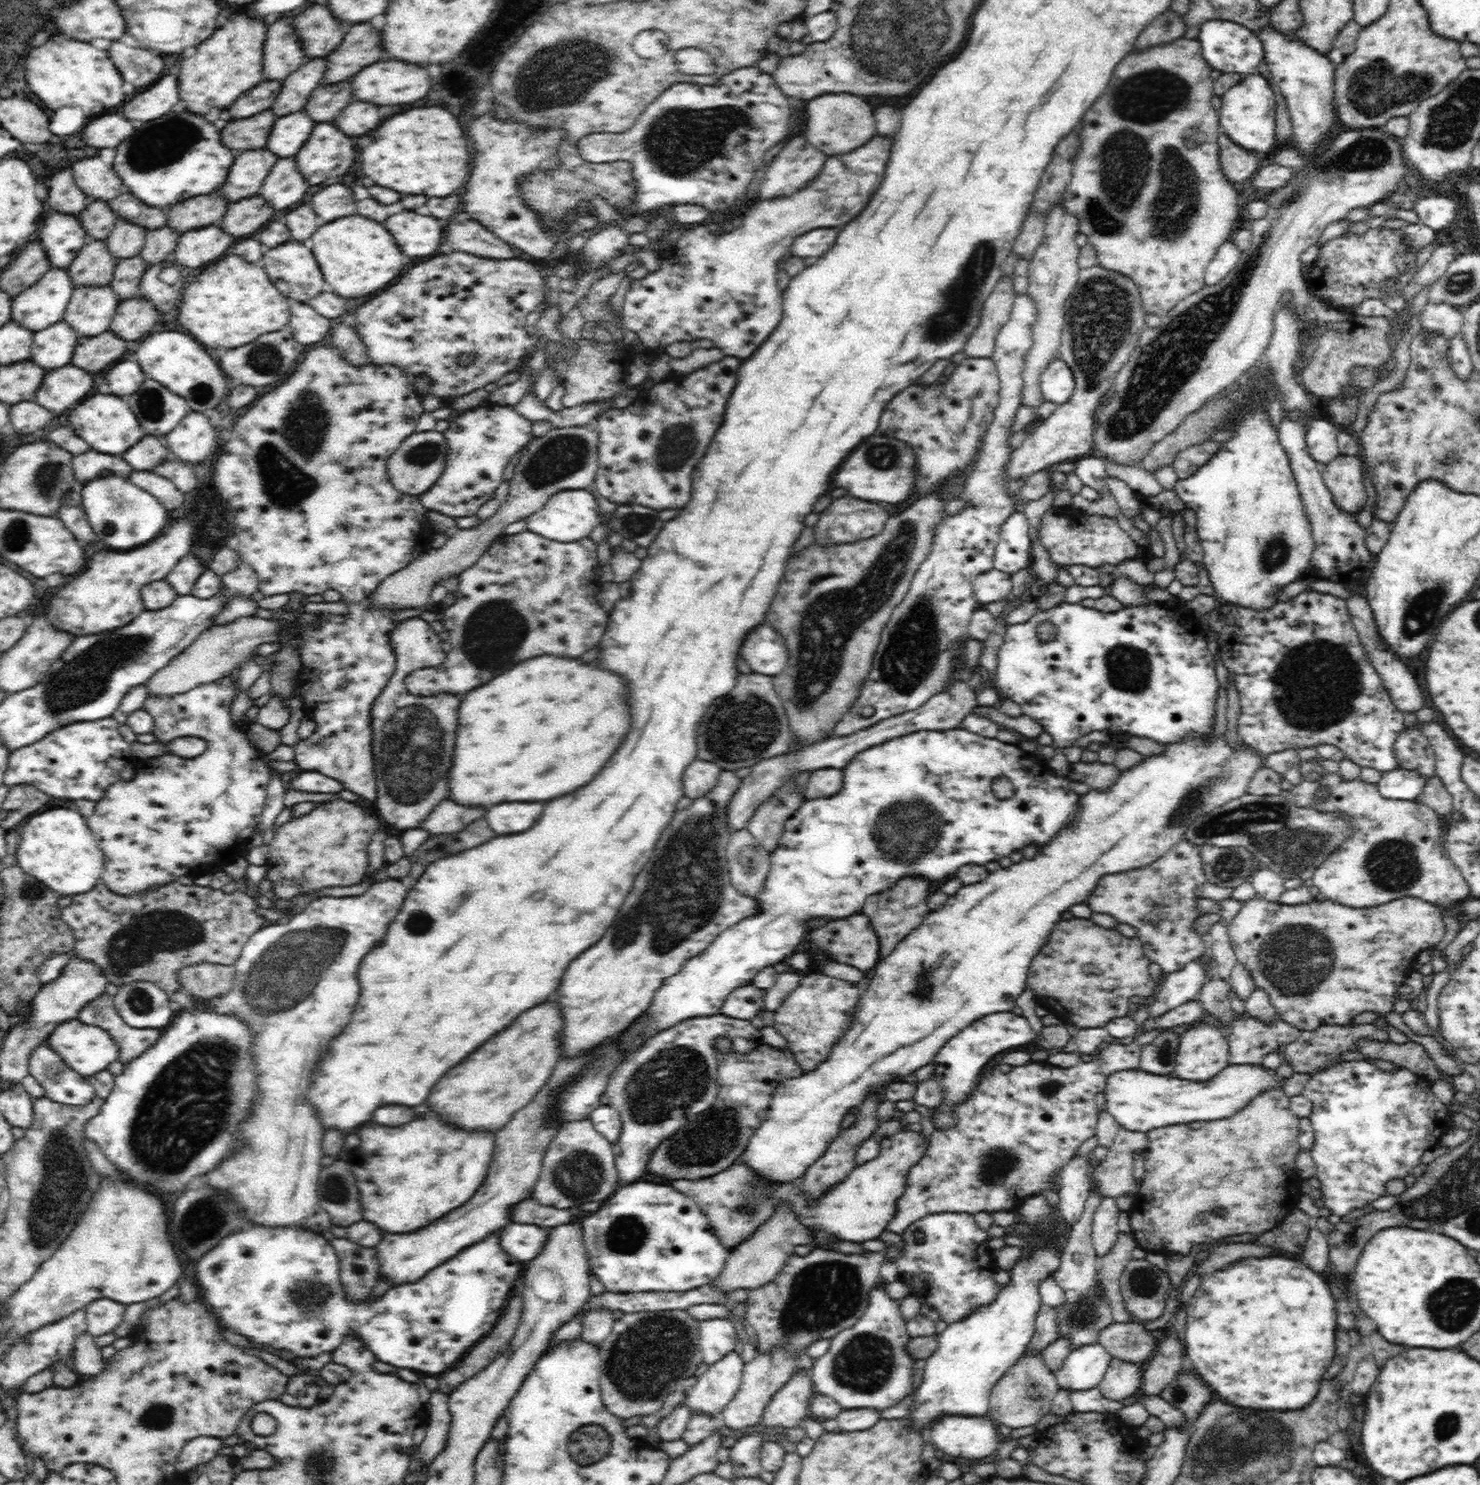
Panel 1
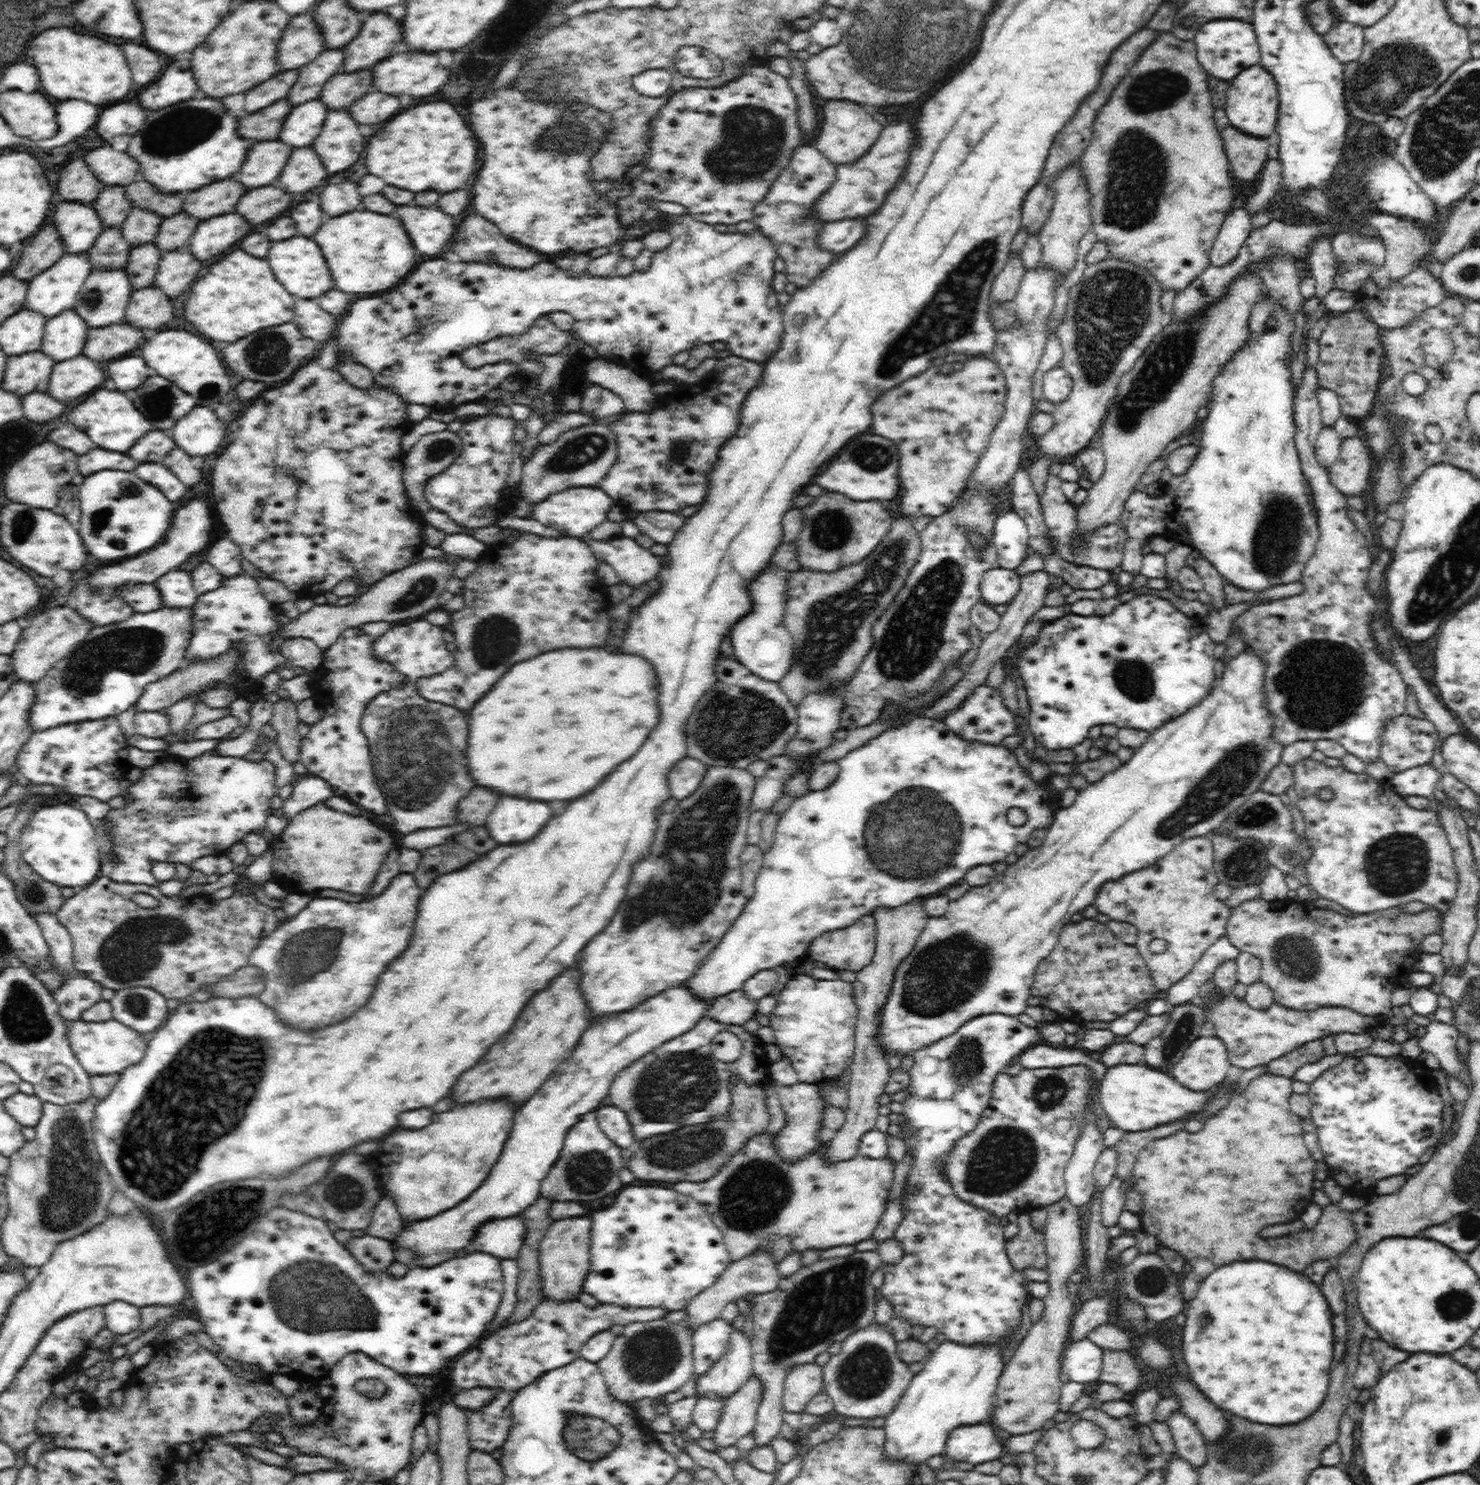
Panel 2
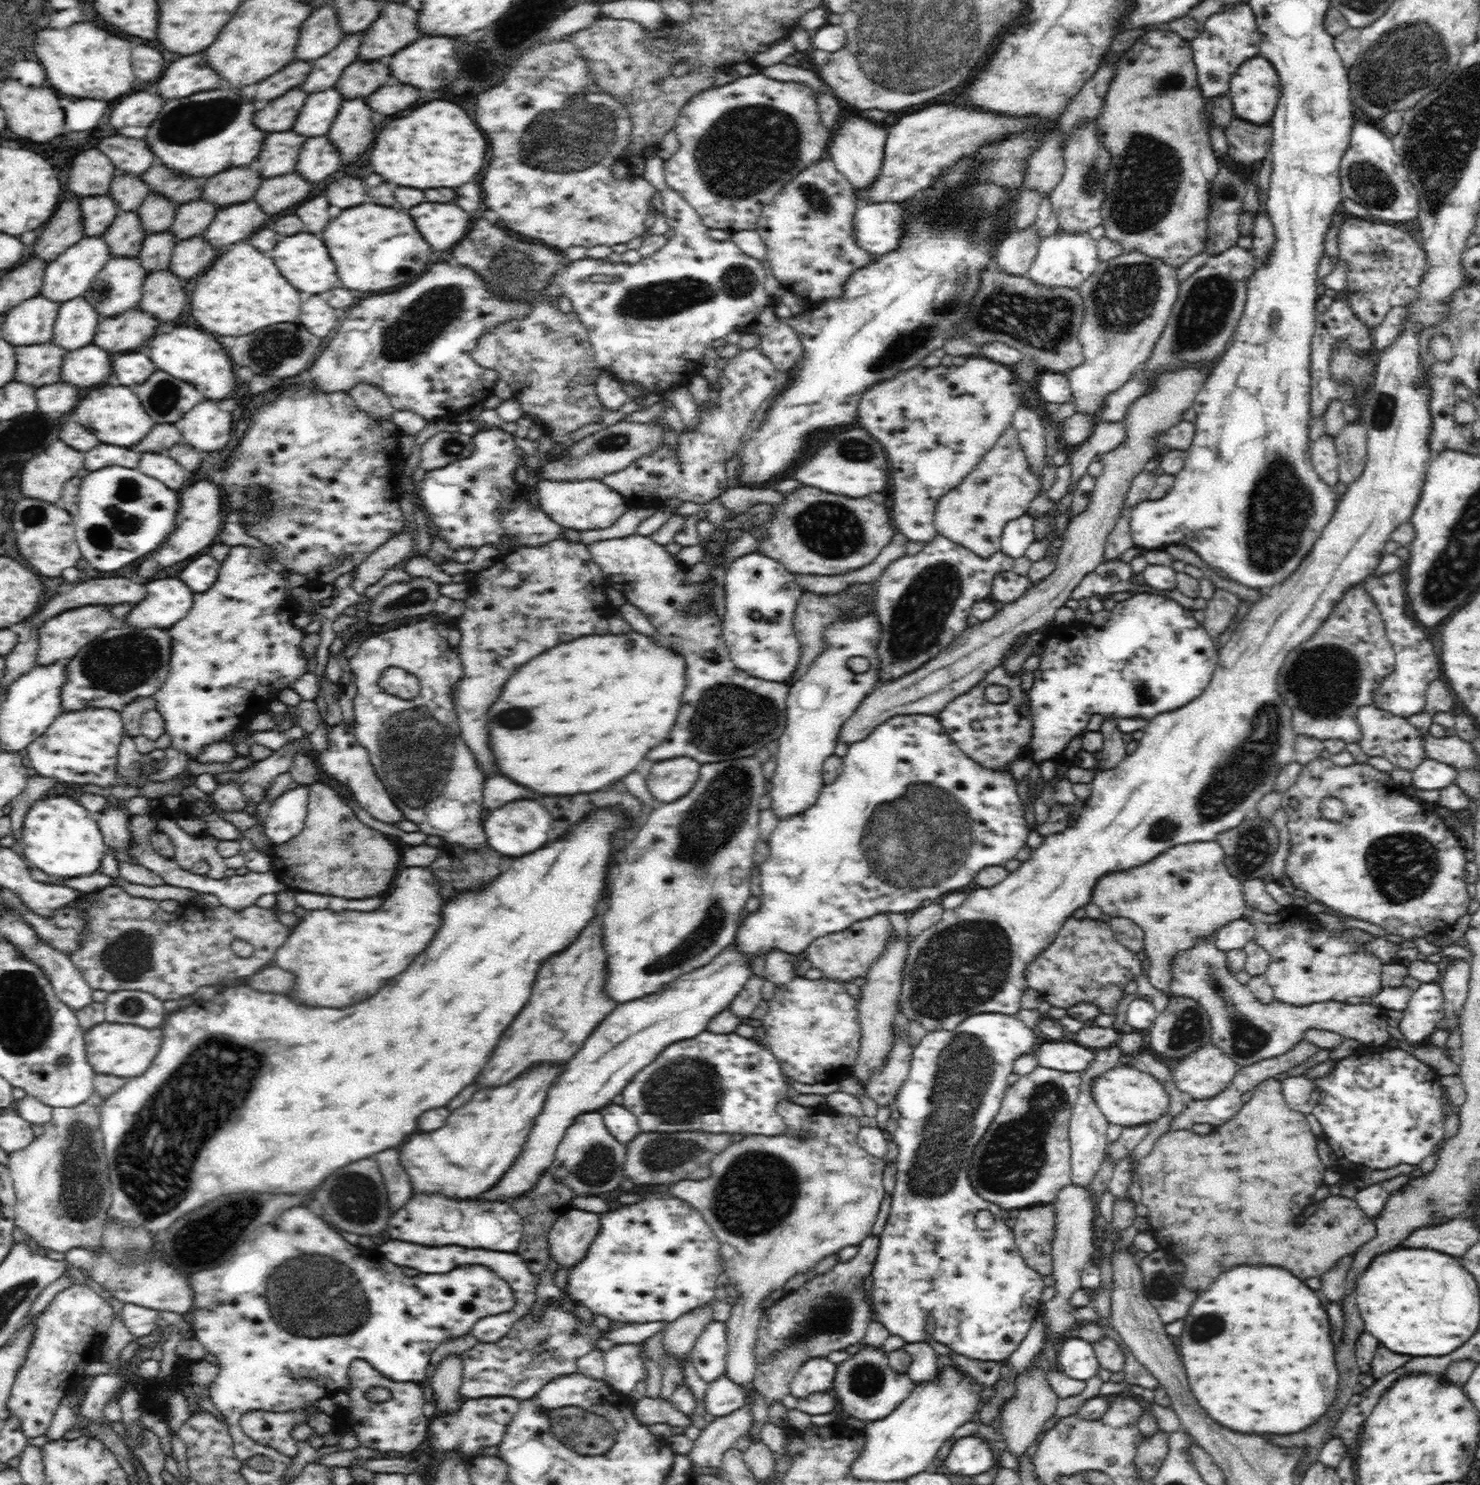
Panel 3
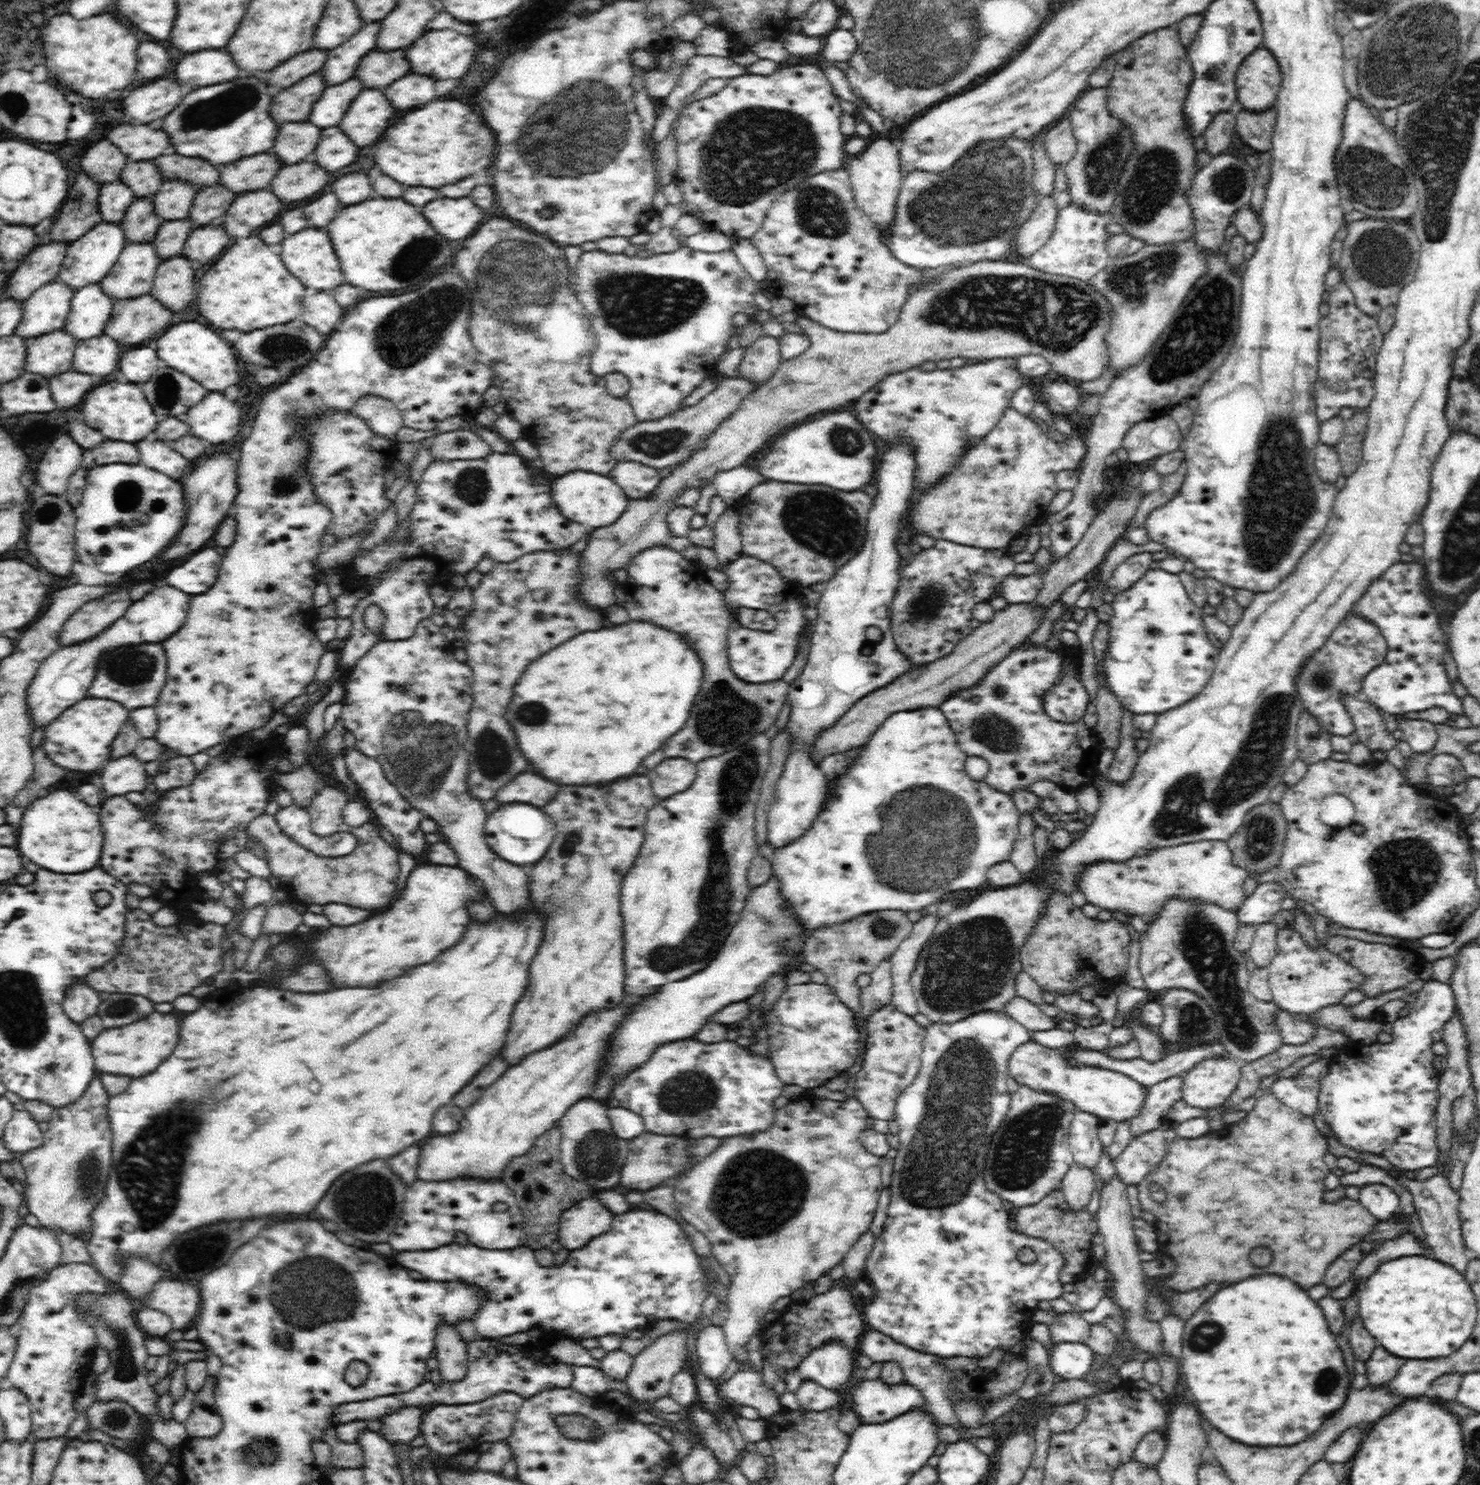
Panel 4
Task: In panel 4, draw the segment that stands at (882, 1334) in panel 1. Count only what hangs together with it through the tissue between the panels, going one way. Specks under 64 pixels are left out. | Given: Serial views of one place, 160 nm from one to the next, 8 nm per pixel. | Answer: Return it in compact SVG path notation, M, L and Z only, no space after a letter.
M880 1377L862 1380L854 1384L850 1392L853 1409L864 1423L891 1421L912 1409L923 1409L927 1404L927 1399L916 1387L906 1382L890 1385Z

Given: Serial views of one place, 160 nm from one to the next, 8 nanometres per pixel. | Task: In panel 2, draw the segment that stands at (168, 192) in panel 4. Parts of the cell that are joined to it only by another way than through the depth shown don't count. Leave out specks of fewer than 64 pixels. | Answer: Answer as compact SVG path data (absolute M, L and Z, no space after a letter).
M138 208L130 211L130 216L121 224L122 237L131 246L138 247L148 244L156 239L156 234L160 232L160 224L164 217Z

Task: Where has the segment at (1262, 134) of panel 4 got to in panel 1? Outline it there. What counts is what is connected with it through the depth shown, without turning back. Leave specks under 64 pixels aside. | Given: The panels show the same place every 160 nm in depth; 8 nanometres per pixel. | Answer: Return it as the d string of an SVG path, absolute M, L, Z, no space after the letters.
M1220 133L1217 141L1222 172L1232 183L1248 180L1265 163L1263 156L1244 150L1225 134Z

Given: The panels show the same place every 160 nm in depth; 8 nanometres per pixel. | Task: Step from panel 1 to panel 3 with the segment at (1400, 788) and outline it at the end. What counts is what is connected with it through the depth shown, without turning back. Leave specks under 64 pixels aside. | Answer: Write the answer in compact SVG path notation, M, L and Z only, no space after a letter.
M1427 758L1411 773L1411 786L1429 792L1446 788L1454 783L1459 771L1452 766Z

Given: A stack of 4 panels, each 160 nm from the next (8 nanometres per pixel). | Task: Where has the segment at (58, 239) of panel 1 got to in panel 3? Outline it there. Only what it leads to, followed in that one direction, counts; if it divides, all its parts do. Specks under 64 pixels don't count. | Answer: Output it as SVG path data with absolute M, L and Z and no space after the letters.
M109 195L81 197L84 237L100 237L119 215L118 205Z

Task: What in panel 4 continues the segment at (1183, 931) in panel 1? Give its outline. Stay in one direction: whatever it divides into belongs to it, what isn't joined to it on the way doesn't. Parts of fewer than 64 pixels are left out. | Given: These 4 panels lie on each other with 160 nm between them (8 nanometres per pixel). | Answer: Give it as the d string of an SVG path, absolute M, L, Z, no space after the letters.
M1202 840L1155 849L1126 862L1090 862L1080 868L1076 881L1088 903L1111 912L1122 910L1140 916L1148 925L1173 895L1214 902L1224 910L1237 911L1248 896L1244 883L1248 875L1247 870L1233 862L1227 841Z

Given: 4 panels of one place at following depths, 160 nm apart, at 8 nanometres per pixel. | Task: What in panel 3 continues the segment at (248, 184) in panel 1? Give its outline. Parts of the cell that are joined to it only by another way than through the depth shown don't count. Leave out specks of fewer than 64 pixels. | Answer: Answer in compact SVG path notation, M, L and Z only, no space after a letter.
M270 132L264 139L263 148L260 149L259 156L254 162L250 162L250 167L254 166L262 174L263 178L274 178L282 176L294 170L298 152L302 149L302 144L307 138L297 132Z

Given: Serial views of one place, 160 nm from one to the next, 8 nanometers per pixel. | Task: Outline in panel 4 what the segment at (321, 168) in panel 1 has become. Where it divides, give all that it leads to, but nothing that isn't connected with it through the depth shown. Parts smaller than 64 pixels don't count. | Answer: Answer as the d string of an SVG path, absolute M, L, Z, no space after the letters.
M366 88L354 98L340 126L348 130L348 138L352 138L356 146L368 146L380 138L378 132L390 126L390 118L394 118L394 114L396 112L382 90Z

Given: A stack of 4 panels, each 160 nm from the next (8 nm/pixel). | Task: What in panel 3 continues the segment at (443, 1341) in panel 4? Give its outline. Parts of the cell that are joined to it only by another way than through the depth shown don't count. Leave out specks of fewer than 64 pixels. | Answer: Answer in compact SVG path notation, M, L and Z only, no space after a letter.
M449 1355L437 1365L432 1376L431 1386L436 1401L436 1413L452 1414L458 1412L466 1400L460 1393L463 1377L463 1359L458 1355Z

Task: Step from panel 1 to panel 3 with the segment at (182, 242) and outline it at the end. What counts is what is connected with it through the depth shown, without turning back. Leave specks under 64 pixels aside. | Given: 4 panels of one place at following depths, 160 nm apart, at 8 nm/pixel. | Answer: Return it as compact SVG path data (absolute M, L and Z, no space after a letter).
M252 200L246 204L222 207L202 237L220 252L226 246L240 244L244 238L250 238L250 234L254 234L266 220L268 216Z

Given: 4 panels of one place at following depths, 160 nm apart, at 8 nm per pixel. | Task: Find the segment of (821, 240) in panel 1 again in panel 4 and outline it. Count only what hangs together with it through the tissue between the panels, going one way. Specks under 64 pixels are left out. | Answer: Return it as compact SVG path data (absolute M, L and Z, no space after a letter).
M998 138L989 139L986 142L978 142L956 160L954 166L941 172L931 172L926 170L912 170L908 174L903 174L902 186L899 190L898 201L896 201L896 222L892 226L891 236L887 239L881 238L881 242L889 249L900 262L912 266L912 269L923 272L924 276L936 276L944 271L957 270L960 267L974 266L980 261L1002 261L1002 262L1022 262L1020 258L1014 256L1014 240L1018 228L1032 216L1032 211L1038 208L1041 196L1036 194L1035 187L1031 185L1032 173L1035 173L1035 162L1032 158L1033 142L1022 140L1021 138Z

